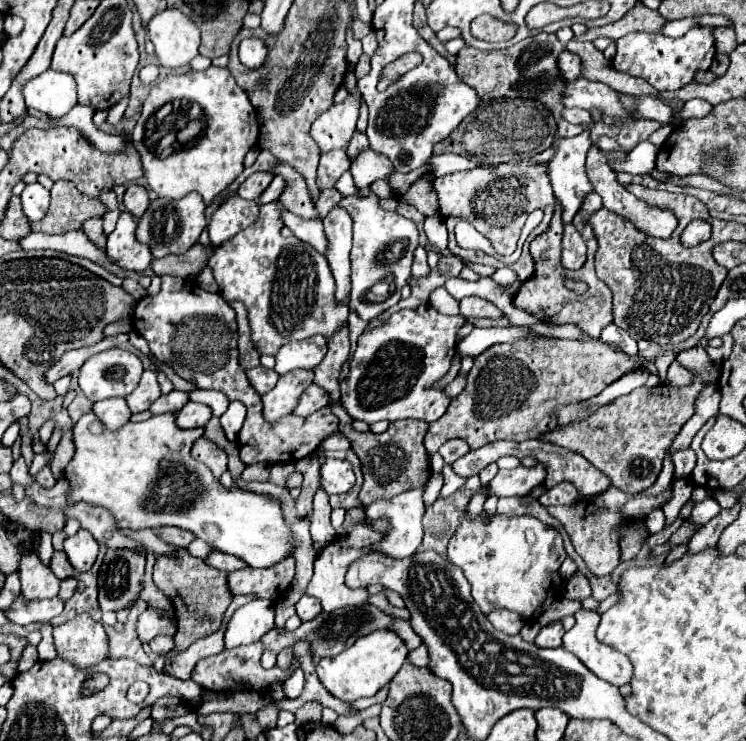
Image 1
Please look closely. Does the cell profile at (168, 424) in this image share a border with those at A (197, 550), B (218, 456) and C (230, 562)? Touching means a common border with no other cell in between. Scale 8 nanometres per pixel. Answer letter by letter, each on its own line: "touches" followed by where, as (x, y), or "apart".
A: touches (205, 541)
B: touches (200, 461)
C: touches (231, 555)

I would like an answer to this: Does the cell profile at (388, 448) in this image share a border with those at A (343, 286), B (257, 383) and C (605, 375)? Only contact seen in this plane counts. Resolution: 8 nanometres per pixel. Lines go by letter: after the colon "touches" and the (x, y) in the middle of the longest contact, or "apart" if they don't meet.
A: apart
B: apart
C: touches (423, 440)

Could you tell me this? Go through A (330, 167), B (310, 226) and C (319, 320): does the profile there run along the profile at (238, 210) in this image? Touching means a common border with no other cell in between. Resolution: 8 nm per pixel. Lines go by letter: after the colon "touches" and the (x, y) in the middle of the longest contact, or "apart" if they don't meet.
A: apart
B: apart
C: touches (242, 229)

